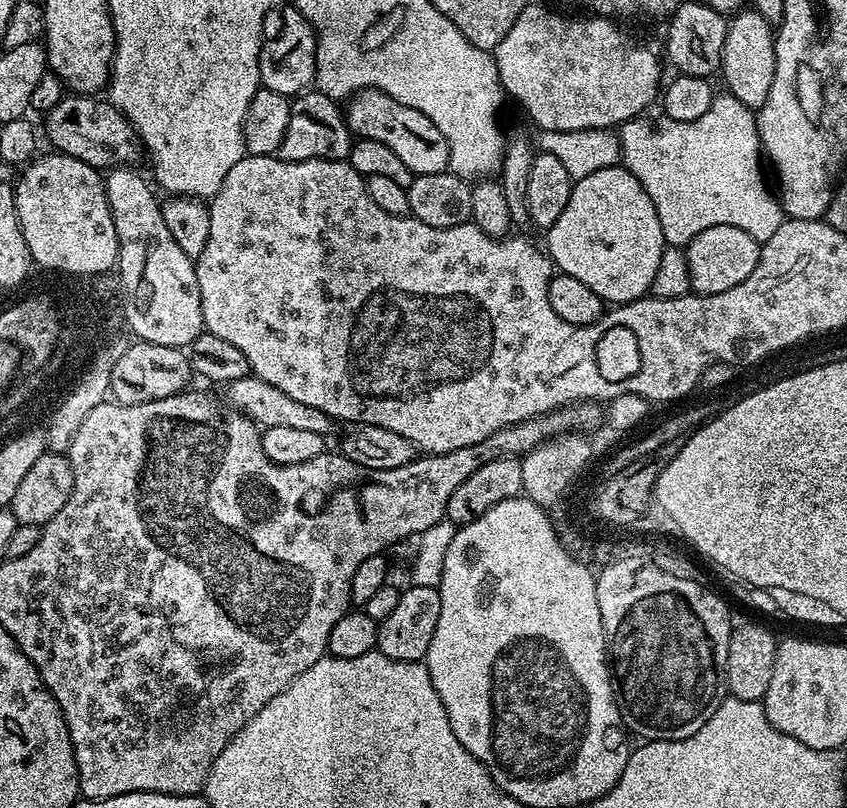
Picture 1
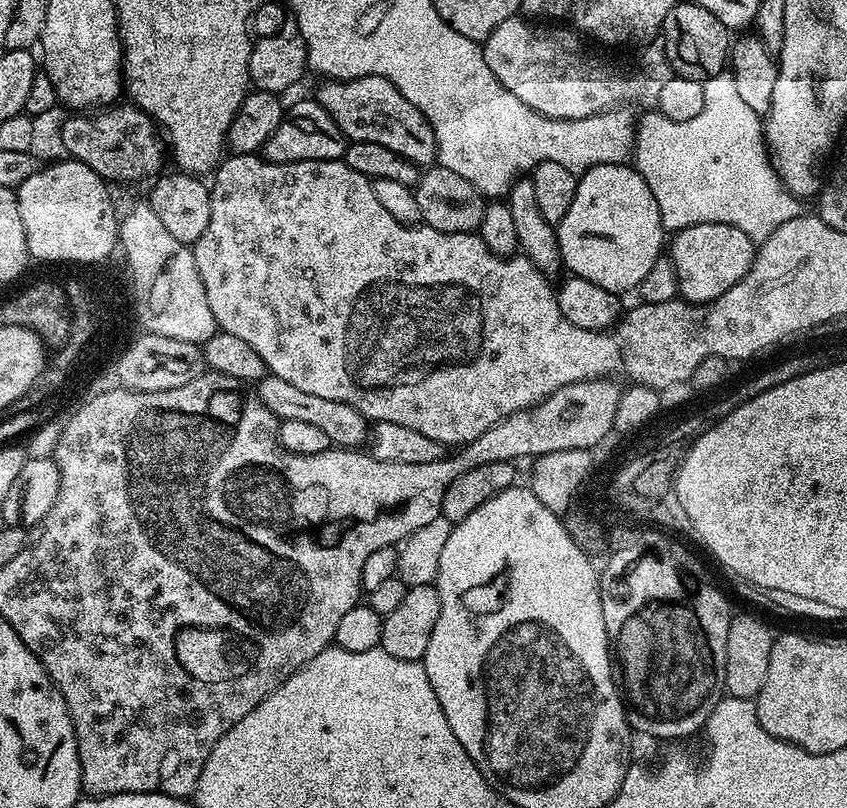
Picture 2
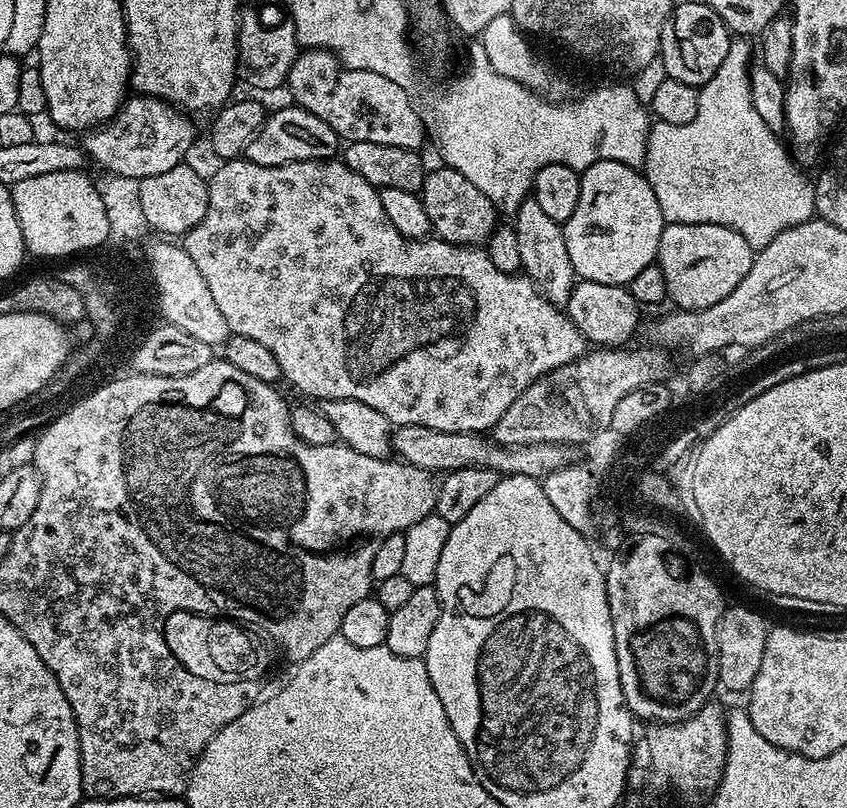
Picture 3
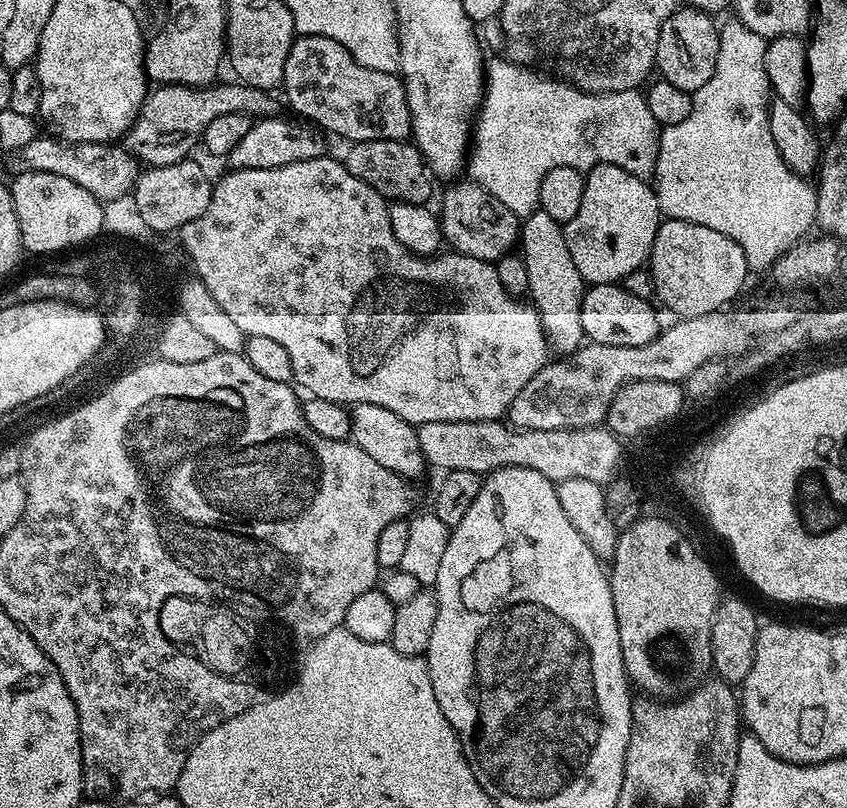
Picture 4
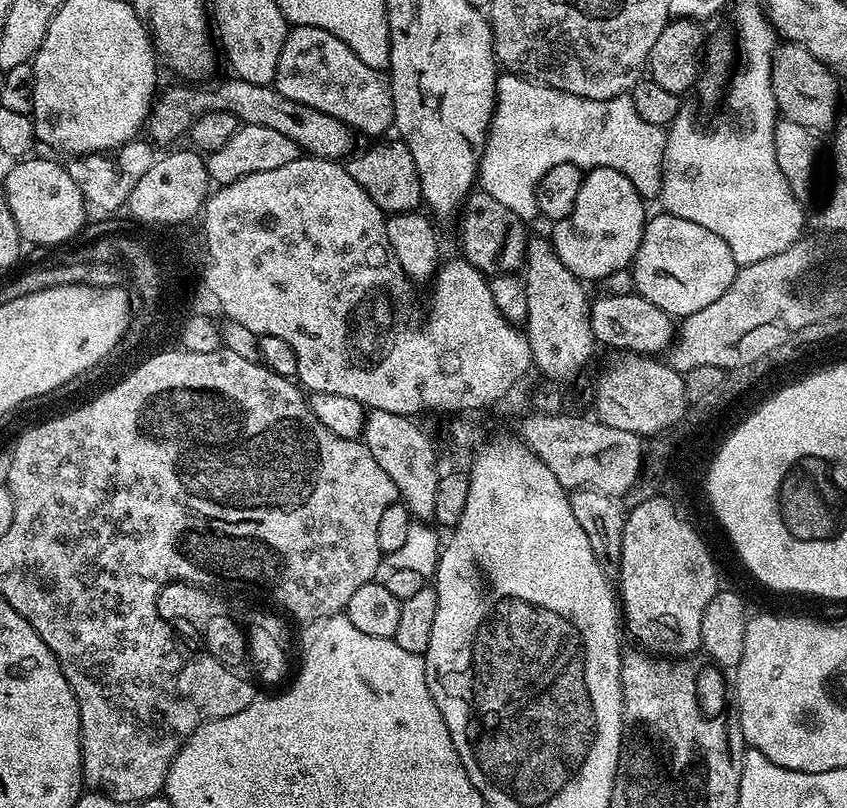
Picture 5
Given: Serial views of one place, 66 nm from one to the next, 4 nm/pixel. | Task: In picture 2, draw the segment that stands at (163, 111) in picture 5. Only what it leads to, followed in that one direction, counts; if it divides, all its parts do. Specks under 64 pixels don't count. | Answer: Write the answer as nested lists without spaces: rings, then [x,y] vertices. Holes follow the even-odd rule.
[[[124,102],[121,108],[116,107],[108,106],[91,114],[68,114],[60,128],[60,140],[68,151],[65,153],[71,159],[90,166],[90,170],[108,182],[155,177],[161,171],[159,168],[164,164],[164,156],[166,160],[166,144],[160,129],[135,104]]]

